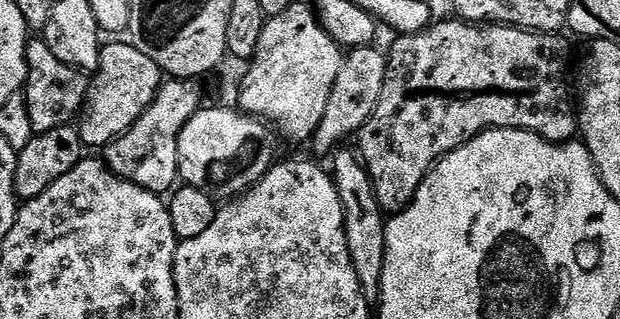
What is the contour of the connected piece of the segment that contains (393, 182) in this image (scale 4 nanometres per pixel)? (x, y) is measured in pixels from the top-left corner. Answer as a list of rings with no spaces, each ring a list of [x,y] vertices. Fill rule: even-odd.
[[[465,20],[454,22],[438,22],[426,27],[415,34],[404,34],[395,37],[394,51],[389,51],[386,60],[386,75],[384,86],[380,92],[380,100],[376,100],[374,110],[368,116],[361,130],[356,135],[356,153],[362,160],[366,172],[374,185],[374,195],[383,211],[397,212],[403,210],[416,196],[420,184],[426,179],[435,162],[446,154],[451,154],[457,146],[464,145],[470,139],[481,134],[484,130],[530,130],[539,134],[548,142],[568,142],[579,133],[578,115],[575,103],[572,101],[572,86],[566,83],[566,65],[570,62],[570,46],[561,37],[561,33],[540,34],[536,30],[519,30],[516,26],[501,24],[475,24]]]

